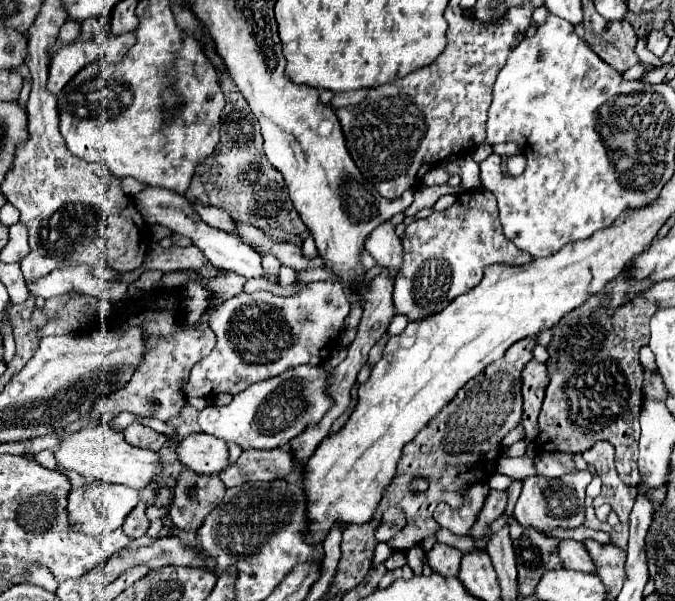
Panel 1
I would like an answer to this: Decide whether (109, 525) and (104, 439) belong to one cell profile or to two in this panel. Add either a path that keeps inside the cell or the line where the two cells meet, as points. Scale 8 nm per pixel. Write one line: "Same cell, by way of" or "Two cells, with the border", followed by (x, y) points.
Two cells, with the border (87, 480), (95, 479), (101, 480), (101, 482), (106, 482), (109, 484), (122, 484), (123, 486), (129, 486), (129, 488), (134, 488), (138, 491)

